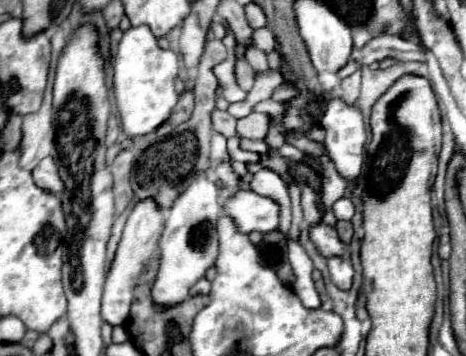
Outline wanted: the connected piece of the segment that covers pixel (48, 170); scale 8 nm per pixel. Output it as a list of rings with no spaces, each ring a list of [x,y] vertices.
[[[44,158],[34,170],[32,170],[34,182],[50,192],[62,192],[66,186],[62,186],[62,178],[58,174],[58,166],[52,158]]]

